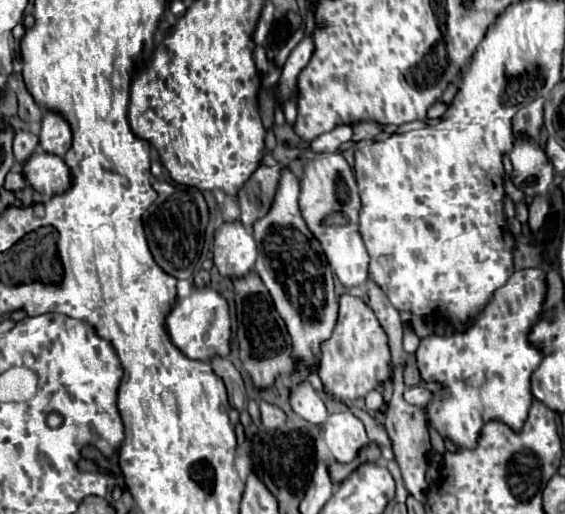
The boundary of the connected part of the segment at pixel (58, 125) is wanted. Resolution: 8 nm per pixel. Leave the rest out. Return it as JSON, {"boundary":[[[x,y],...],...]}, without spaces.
{"boundary":[[[47,110],[43,116],[39,142],[41,142],[45,152],[65,156],[67,150],[71,148],[71,126],[69,126],[69,122],[59,112]]]}

